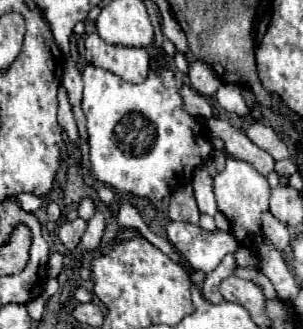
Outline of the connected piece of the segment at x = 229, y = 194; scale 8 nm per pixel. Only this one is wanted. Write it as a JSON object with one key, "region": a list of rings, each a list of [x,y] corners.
{"region":[[[229,157],[225,169],[215,175],[213,189],[215,189],[219,211],[231,223],[231,235],[245,247],[253,245],[253,239],[261,233],[261,217],[265,211],[269,211],[271,187],[267,183],[267,177],[261,175],[251,163]]]}

